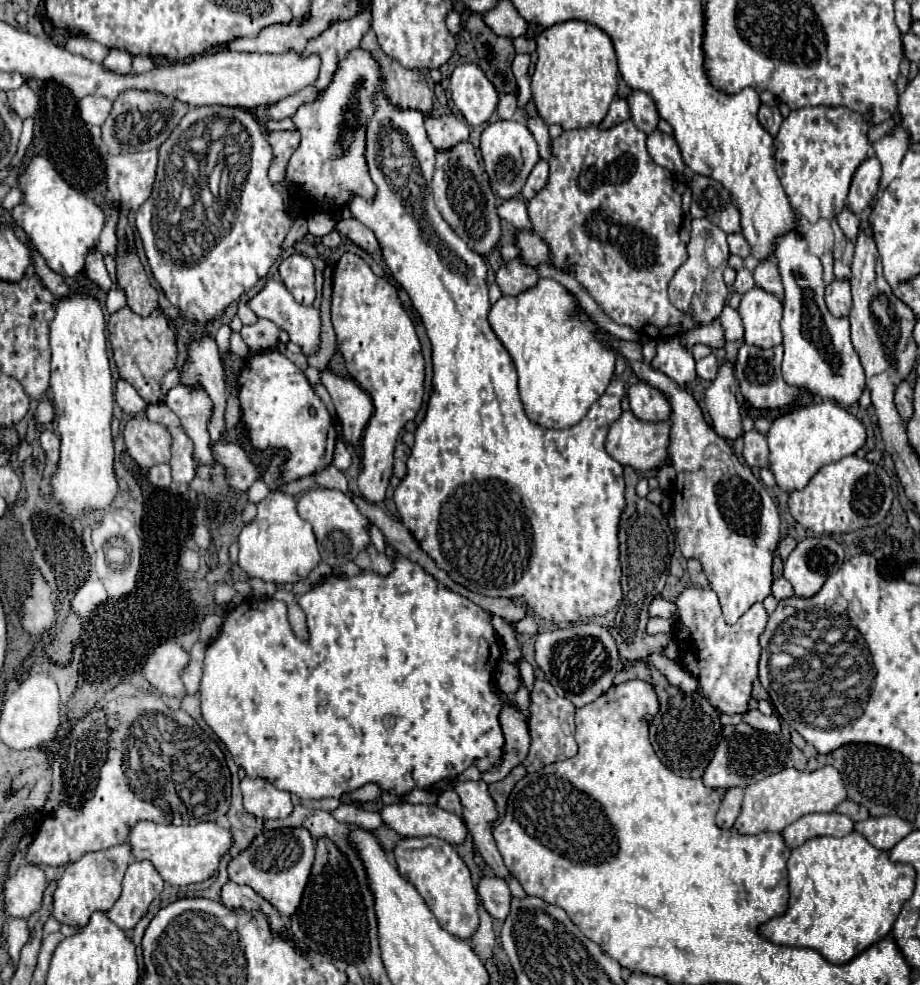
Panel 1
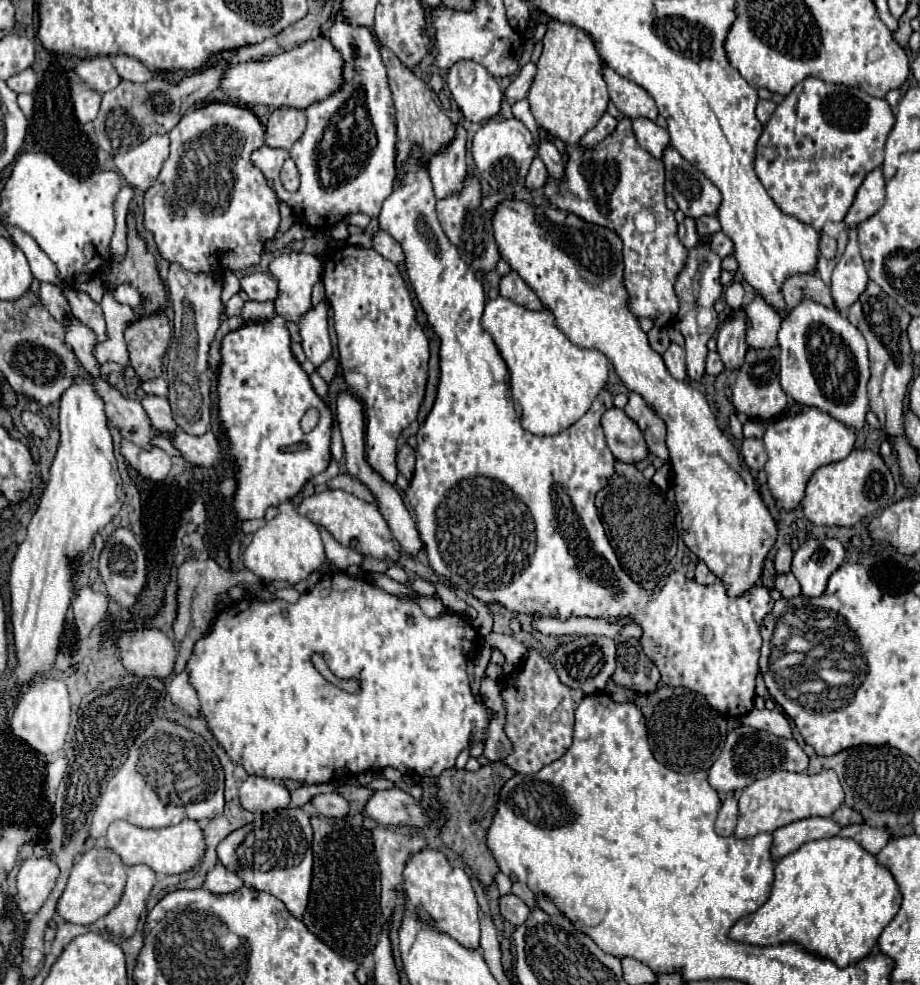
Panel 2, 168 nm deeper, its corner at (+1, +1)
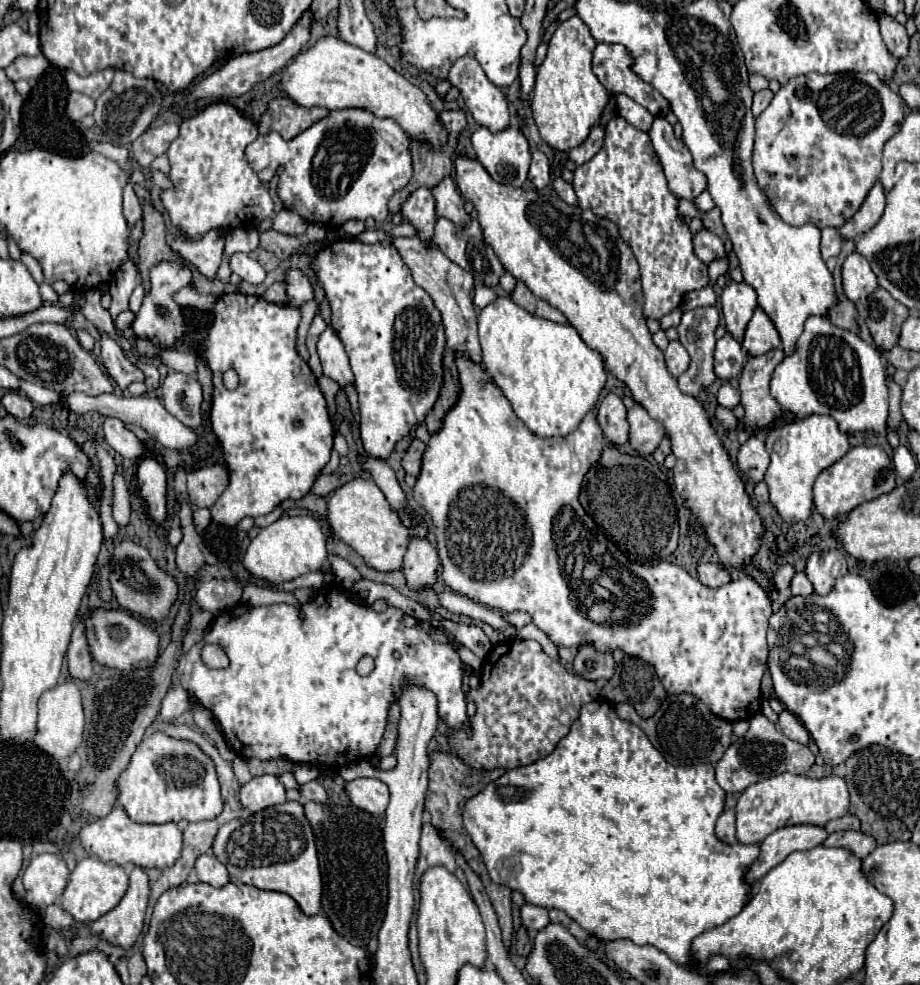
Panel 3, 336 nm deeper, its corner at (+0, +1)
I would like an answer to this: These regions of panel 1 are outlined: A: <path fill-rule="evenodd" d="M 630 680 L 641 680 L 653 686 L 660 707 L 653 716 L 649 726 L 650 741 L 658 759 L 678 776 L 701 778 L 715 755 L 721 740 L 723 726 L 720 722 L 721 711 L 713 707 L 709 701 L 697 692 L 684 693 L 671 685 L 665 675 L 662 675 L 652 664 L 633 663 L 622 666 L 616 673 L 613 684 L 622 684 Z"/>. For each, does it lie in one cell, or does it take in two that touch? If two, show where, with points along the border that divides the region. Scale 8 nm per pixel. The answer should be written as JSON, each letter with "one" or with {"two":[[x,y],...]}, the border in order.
{"A":"one"}

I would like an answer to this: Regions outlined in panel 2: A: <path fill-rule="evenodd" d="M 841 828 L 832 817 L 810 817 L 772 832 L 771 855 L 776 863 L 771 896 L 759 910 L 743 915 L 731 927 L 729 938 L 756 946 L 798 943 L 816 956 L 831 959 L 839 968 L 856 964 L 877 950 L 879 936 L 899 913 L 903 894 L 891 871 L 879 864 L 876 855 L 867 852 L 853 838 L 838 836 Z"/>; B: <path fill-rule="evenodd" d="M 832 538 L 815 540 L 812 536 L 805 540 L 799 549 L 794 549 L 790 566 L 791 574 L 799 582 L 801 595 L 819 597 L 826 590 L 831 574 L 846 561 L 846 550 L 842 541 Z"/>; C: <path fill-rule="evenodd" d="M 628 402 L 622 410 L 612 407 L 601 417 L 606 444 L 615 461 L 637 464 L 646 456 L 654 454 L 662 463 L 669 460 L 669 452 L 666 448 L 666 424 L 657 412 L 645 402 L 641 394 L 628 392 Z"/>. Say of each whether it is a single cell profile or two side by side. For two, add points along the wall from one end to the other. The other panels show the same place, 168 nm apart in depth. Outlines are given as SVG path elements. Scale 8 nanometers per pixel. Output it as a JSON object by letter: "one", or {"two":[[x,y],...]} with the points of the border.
{"A":{"two":[[837,836],[833,835],[831,837],[805,841],[776,861]]},"B":"one","C":{"two":[[624,409],[624,413],[642,431],[649,452]]}}

